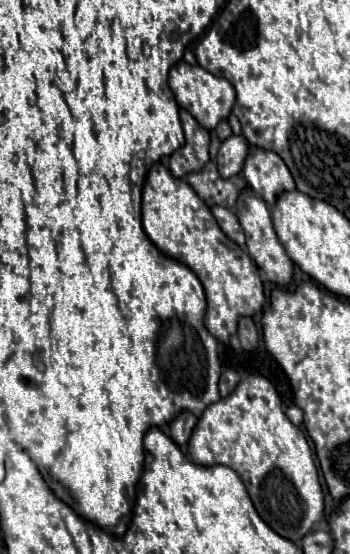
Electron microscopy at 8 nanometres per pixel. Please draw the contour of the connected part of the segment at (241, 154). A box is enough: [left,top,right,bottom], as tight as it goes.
[218,136,248,180]

